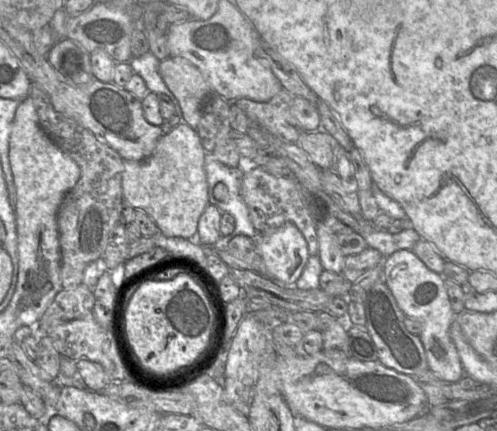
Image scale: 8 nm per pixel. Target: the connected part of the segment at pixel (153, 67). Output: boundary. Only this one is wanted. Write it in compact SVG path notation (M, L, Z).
M151 51L139 57L132 58L129 64L131 65L134 73L140 75L144 79L148 92L162 93L167 95L175 107L176 115L183 116L182 109L177 98L167 87L160 75L160 60L154 56Z

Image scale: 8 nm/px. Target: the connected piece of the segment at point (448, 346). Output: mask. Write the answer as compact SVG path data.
M400 249L383 259L384 282L394 296L397 305L403 313L410 318L422 323L422 331L419 338L423 344L427 358L428 369L440 379L448 383L459 381L465 376L460 357L450 337L450 326L455 319L444 283L444 277L430 270L411 249Z

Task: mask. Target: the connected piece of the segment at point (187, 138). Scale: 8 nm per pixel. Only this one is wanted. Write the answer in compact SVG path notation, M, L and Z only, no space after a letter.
M185 122L180 123L158 140L151 156L141 161L124 161L124 200L147 213L164 236L195 239L199 218L210 203L205 155L197 131Z

